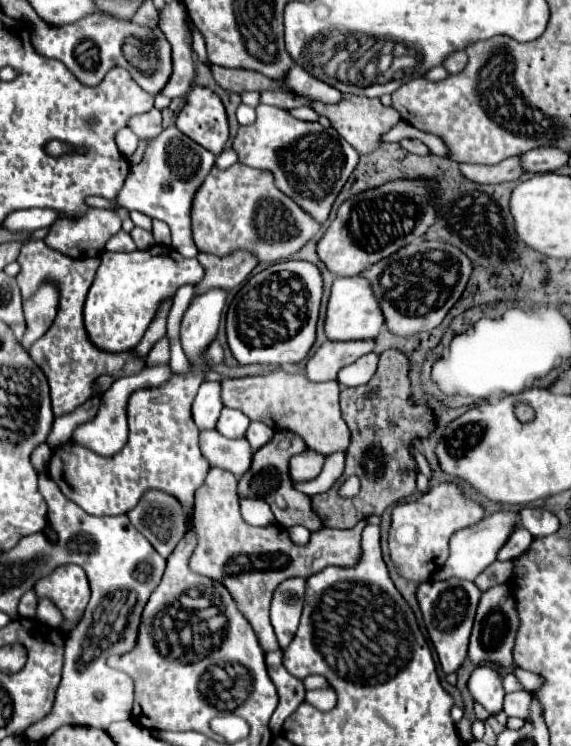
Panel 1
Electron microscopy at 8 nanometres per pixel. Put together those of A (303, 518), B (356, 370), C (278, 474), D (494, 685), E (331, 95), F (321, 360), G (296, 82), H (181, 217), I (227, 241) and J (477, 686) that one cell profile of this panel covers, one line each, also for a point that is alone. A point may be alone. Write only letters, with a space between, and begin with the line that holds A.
A C
B
D J
E G
F
H
I

